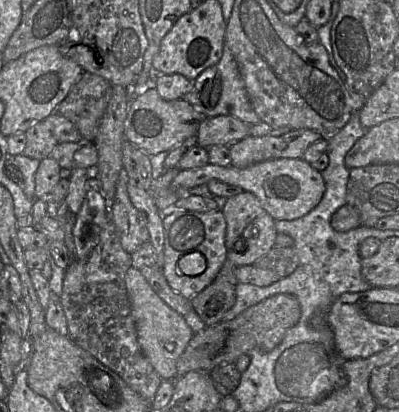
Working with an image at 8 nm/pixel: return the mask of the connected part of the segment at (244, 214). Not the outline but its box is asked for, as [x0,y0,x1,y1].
[222,191,263,251]

